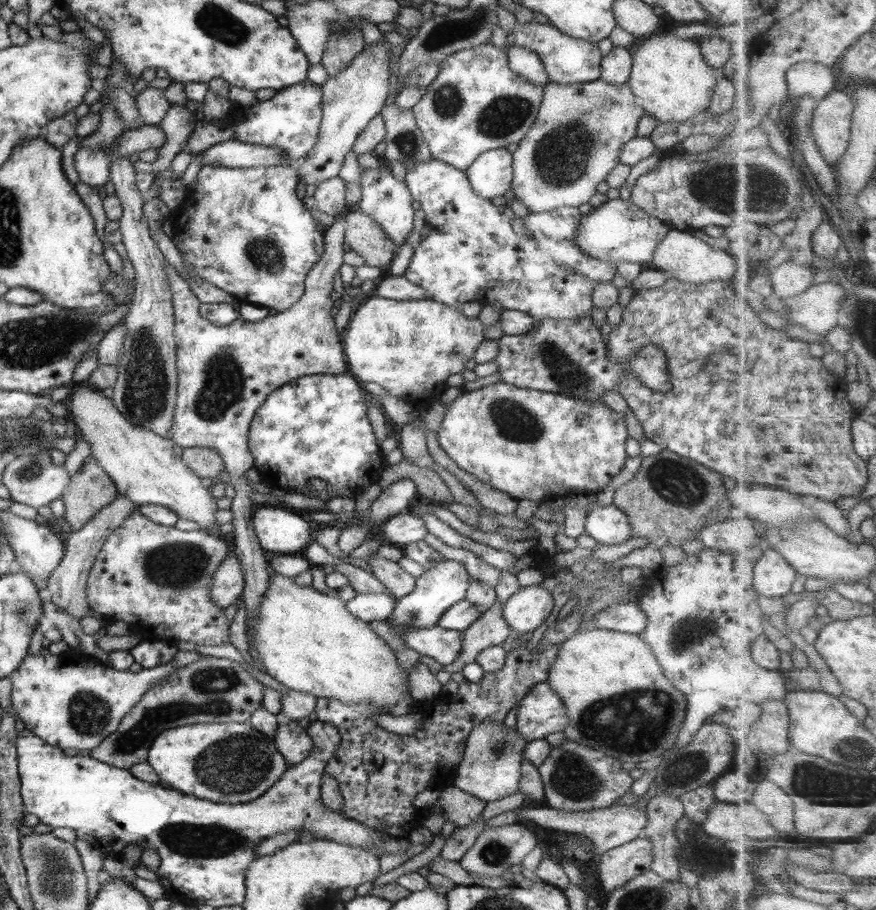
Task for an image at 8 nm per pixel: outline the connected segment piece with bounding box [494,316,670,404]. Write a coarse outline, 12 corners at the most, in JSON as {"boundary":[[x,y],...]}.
{"boundary":[[592,317],[505,334],[500,382],[598,404],[624,373],[664,393],[665,352],[609,358]]}

